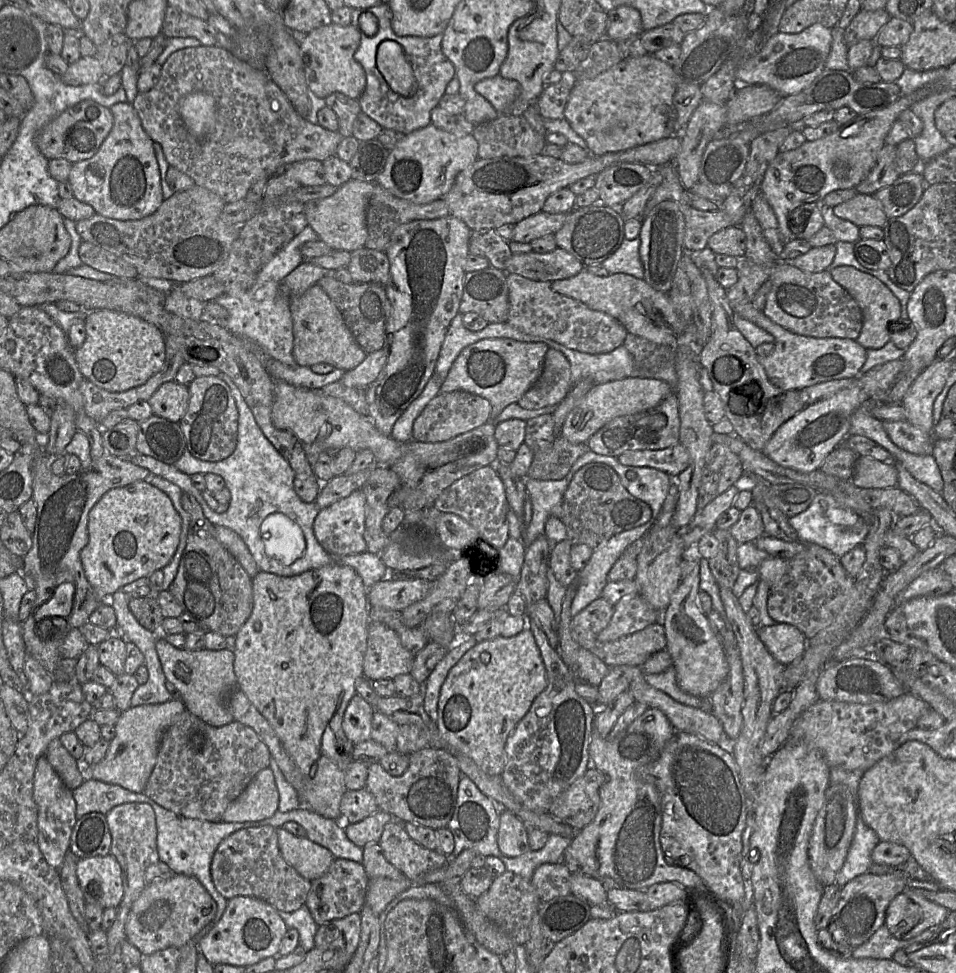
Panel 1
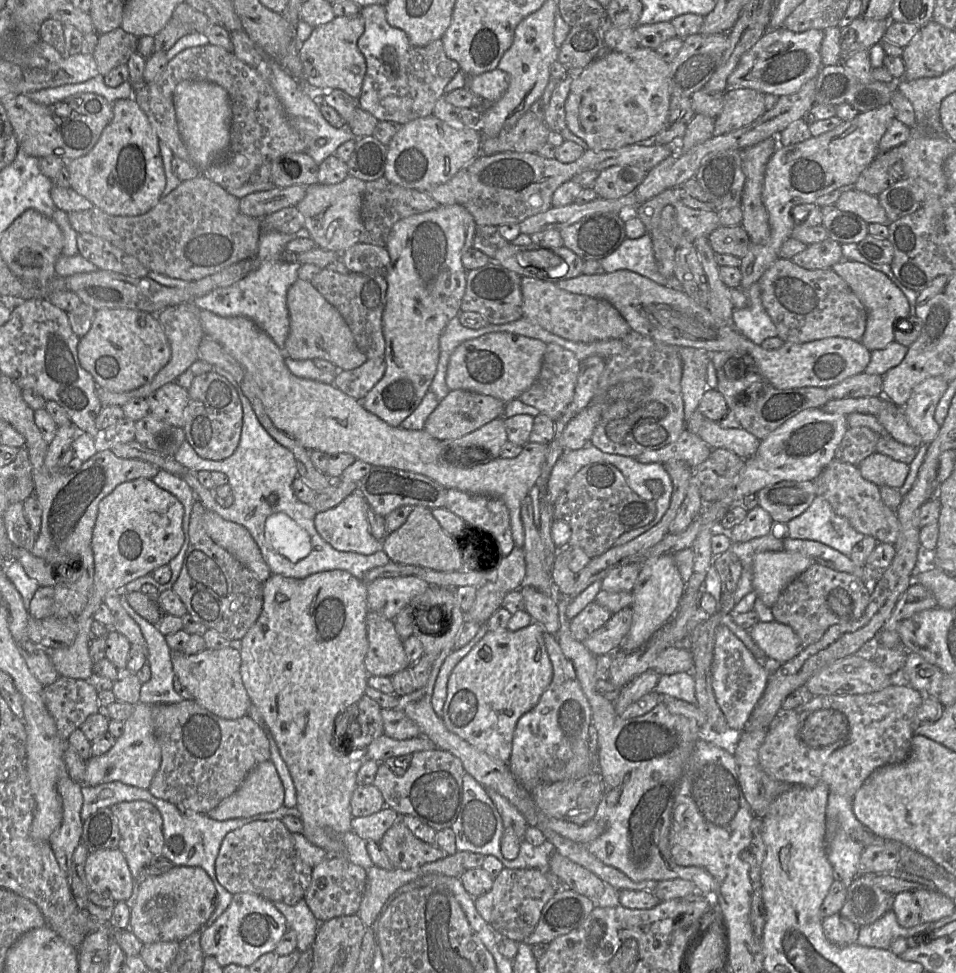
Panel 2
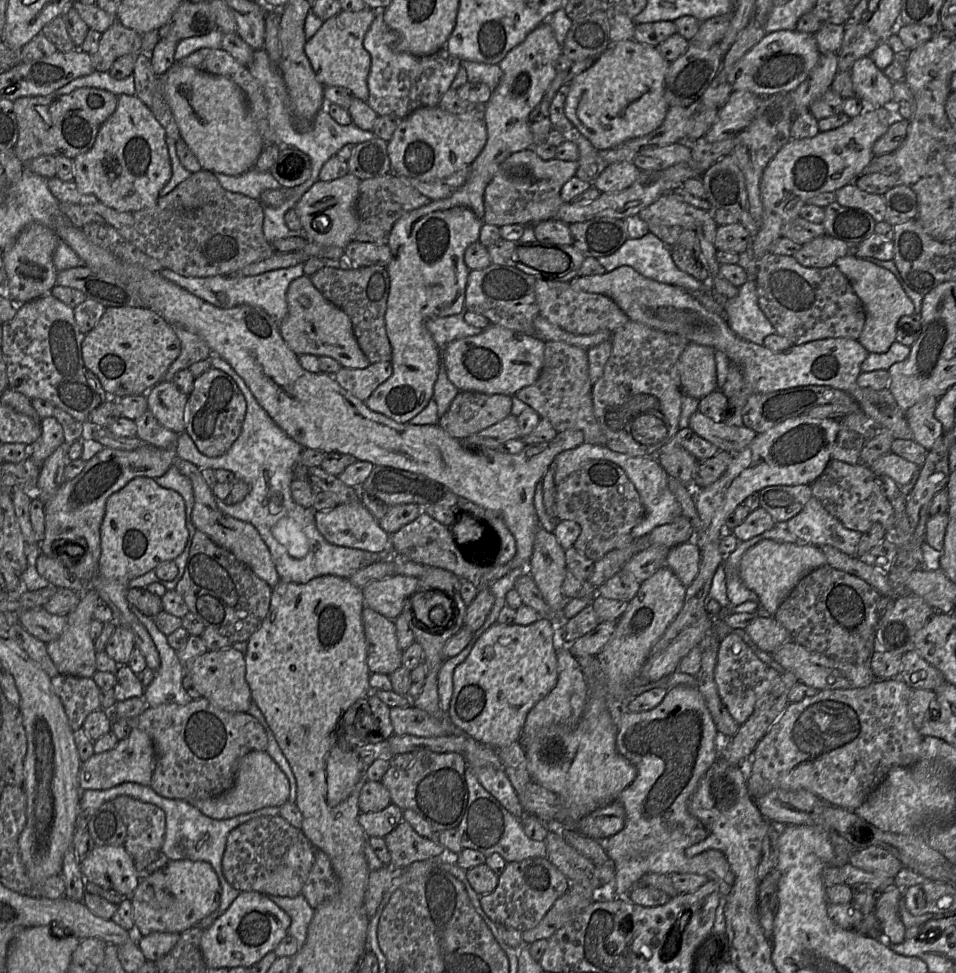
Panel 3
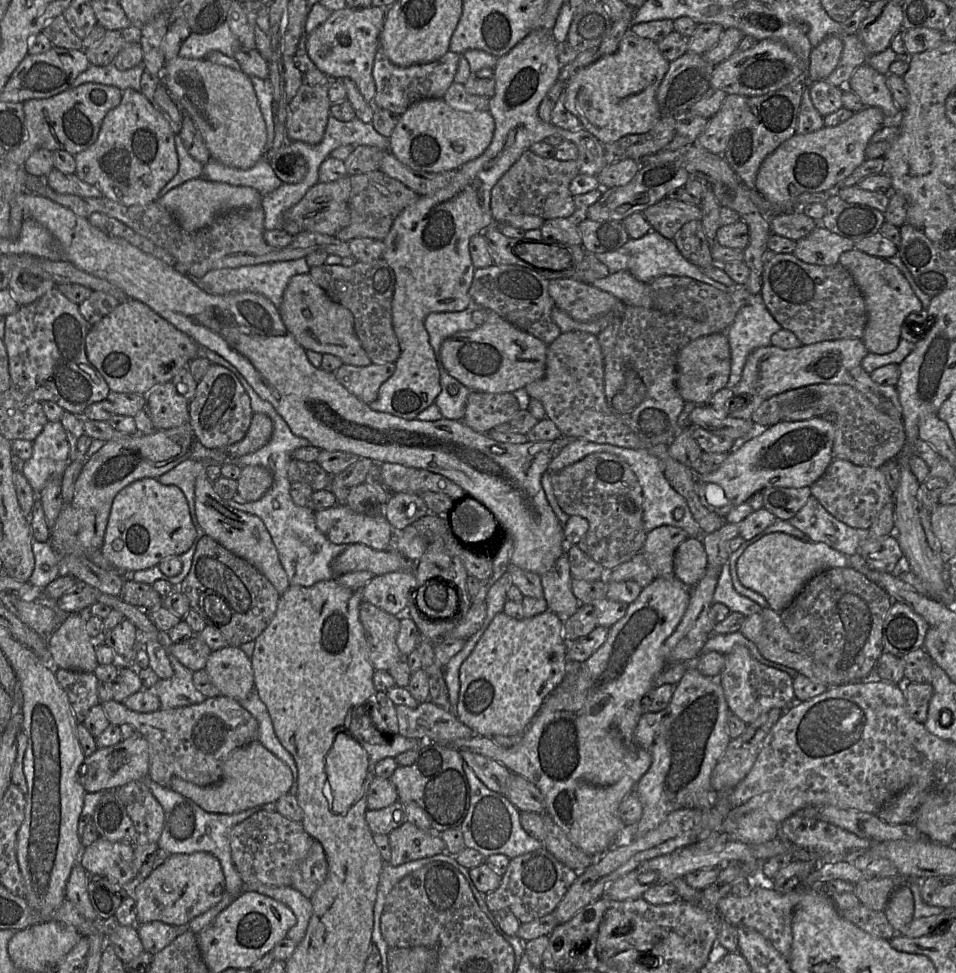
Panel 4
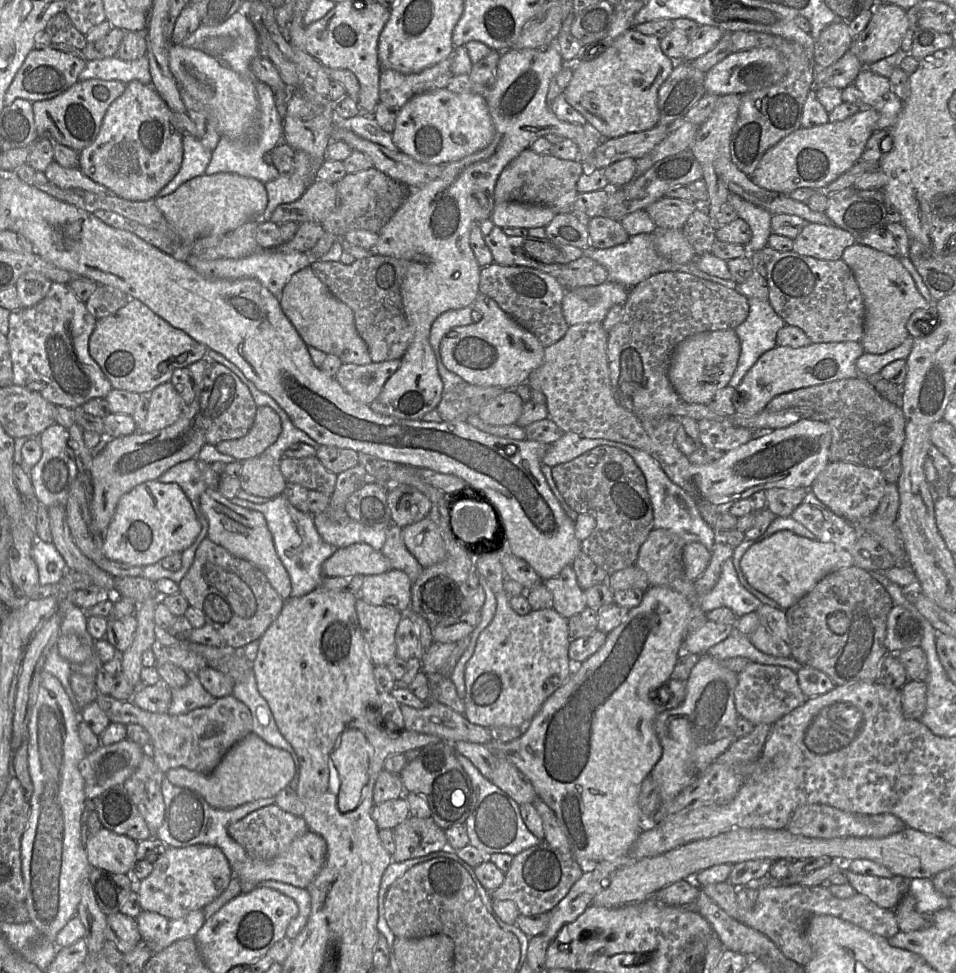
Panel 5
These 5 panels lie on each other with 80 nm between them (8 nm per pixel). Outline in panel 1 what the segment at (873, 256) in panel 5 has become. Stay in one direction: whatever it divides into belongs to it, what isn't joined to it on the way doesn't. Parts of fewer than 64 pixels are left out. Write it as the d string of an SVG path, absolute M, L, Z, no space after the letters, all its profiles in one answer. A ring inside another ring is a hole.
M838 266L830 272L832 278L857 301L862 310L863 325L856 341L865 349L882 348L890 341L890 323L900 319L901 304L899 299L878 278L852 266Z

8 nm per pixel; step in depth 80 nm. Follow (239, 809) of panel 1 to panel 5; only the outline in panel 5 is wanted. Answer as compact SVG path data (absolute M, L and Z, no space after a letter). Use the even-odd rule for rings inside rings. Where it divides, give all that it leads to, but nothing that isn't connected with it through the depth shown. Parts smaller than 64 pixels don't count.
M251 732L227 751L211 773L202 774L178 767L168 770L166 779L174 786L198 793L213 808L229 810L255 800L275 797L290 784L294 775L295 766L289 752L267 744Z

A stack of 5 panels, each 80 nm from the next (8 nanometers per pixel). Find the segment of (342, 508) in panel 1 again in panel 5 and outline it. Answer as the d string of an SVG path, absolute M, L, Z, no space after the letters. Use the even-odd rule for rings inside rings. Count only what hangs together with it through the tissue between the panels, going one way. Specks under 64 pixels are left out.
M327 512L313 514L313 520L321 538L337 549L365 543L381 551L386 541L385 526L367 526L350 517L333 519Z

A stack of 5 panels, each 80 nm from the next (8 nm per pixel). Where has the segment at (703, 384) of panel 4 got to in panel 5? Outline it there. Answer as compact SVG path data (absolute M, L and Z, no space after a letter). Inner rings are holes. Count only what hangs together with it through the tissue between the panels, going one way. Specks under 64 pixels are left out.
M734 329L715 330L688 336L675 347L668 369L668 379L681 401L707 404L714 394L726 387L740 355L740 342Z

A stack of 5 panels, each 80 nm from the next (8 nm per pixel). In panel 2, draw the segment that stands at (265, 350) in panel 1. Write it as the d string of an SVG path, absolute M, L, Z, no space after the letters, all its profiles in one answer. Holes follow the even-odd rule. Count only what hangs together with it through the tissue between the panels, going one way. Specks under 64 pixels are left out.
M261 224L261 235L257 252L257 268L231 286L217 288L206 295L195 298L193 302L199 309L208 310L222 317L243 316L251 319L272 338L279 348L284 351L285 341L290 329L287 292L289 287L298 279L298 269L302 264L299 262L286 262L282 259L282 255L286 251L287 243L296 238L310 238L310 233L304 226L295 233L285 234L275 230L262 230Z

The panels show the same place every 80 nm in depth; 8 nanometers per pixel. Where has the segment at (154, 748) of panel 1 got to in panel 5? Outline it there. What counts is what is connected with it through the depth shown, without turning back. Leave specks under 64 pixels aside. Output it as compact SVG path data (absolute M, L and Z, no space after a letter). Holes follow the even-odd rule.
M128 739L110 745L100 745L86 755L82 761L84 792L88 800L94 800L103 792L116 785L122 785L137 769L145 748Z

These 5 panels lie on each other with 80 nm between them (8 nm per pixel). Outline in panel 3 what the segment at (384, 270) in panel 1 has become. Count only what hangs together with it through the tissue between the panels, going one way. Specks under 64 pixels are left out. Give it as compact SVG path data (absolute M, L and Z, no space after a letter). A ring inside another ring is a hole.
M351 241L344 250L351 268L379 265L387 267L391 260L391 251L387 244Z

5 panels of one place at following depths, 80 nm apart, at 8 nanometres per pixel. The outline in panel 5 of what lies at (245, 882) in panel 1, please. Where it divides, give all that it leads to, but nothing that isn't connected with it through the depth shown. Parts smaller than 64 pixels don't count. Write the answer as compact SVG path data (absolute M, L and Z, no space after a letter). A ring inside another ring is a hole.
M276 804L260 808L227 827L228 835L252 858L270 860L287 850L292 841L310 831L302 816L283 811Z

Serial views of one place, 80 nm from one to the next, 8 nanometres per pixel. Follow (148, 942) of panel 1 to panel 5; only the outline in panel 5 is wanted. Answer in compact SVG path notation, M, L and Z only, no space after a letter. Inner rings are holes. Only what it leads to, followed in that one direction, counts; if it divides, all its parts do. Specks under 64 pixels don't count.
M201 844L183 848L167 846L154 863L152 872L143 880L136 882L135 889L138 892L140 907L143 911L156 912L169 920L175 920L211 903L228 887L233 876L227 858L217 847Z

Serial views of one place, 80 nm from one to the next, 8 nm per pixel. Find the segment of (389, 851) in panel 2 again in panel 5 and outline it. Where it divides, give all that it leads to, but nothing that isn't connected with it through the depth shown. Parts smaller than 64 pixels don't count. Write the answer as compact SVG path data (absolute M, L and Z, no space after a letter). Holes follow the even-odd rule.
M410 816L394 828L395 852L393 862L402 862L449 847L446 832L430 816Z

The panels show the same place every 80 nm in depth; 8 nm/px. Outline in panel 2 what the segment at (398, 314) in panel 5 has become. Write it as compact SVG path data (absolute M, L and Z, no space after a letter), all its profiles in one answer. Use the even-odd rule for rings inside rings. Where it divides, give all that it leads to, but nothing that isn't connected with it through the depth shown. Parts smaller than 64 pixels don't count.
M323 268L310 282L341 313L350 327L359 349L368 358L384 357L386 343L382 317L388 287L386 276L379 273L365 274L350 271L348 274L340 274Z

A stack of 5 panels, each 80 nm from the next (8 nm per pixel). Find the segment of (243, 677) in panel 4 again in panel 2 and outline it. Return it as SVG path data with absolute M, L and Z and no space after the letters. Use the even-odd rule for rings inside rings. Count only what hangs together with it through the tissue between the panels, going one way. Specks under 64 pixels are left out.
M233 647L209 649L197 654L172 651L171 661L176 679L189 691L191 699L220 718L235 720L246 716L252 702L244 687L240 651Z

